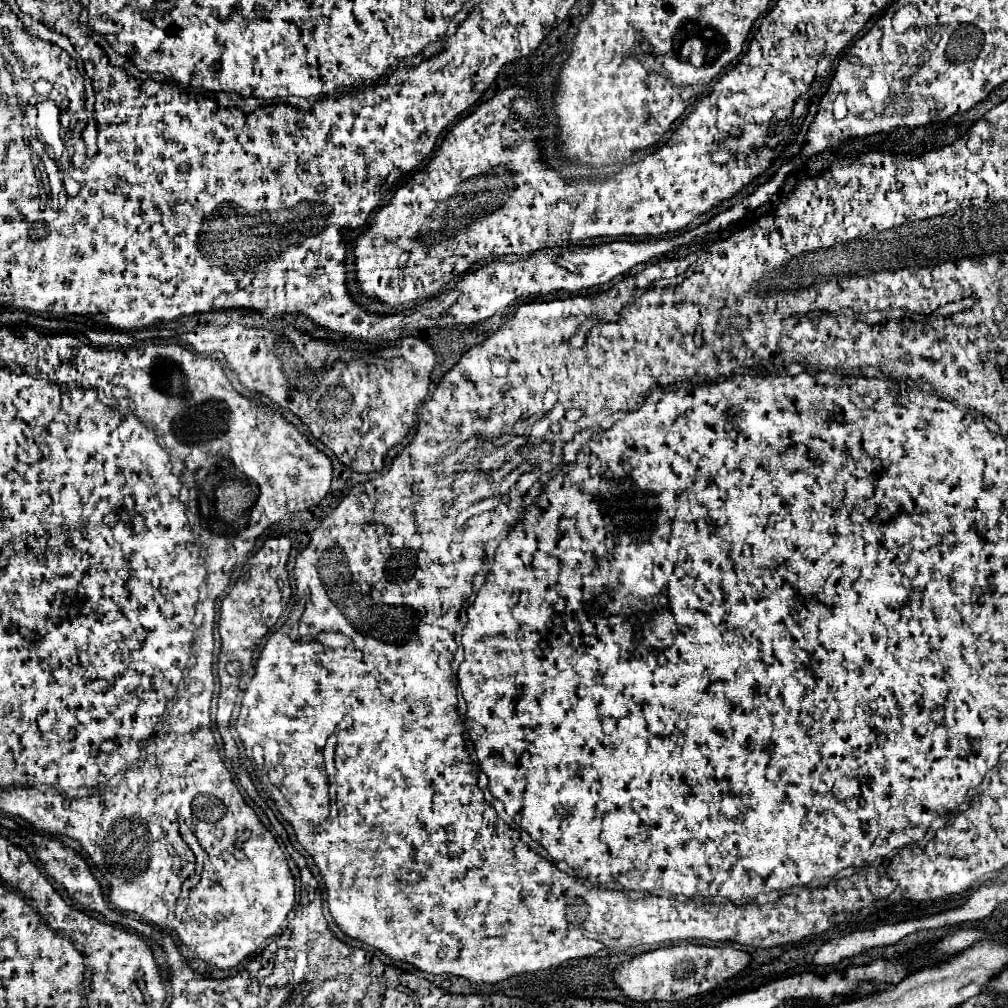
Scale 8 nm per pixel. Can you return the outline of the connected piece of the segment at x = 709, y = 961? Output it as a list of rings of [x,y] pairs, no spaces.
[[[694,943],[658,947],[650,953],[644,953],[630,963],[624,963],[614,971],[614,981],[622,989],[622,993],[636,1001],[678,1001],[692,997],[696,993],[704,993],[720,985],[722,981],[738,975],[742,969],[750,965],[752,957],[746,951],[740,951],[732,945],[726,947],[704,947]]]

